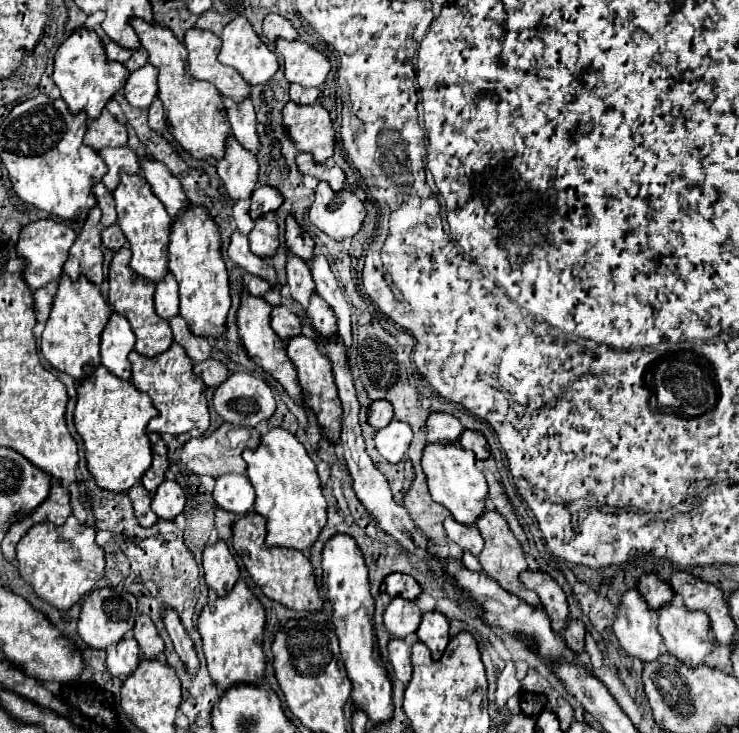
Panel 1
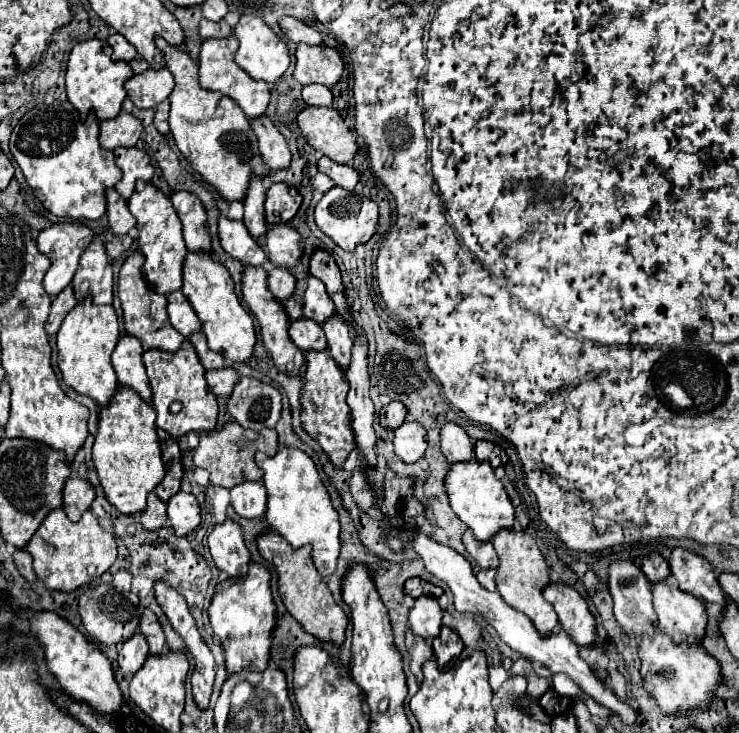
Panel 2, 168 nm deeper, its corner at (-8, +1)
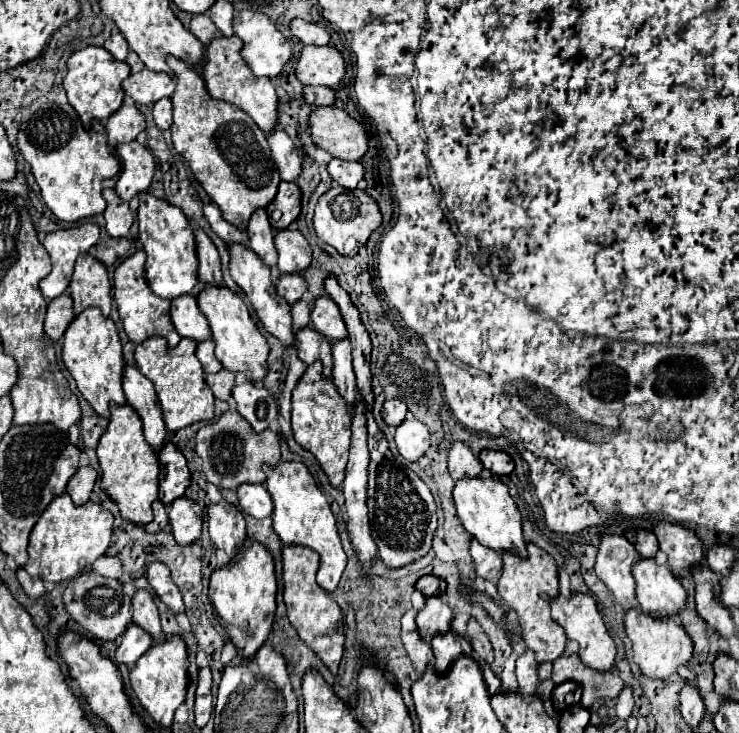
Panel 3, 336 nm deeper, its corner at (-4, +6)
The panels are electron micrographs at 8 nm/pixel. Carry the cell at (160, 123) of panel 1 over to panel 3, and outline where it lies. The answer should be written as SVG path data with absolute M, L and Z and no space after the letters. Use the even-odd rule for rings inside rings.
M161 98L153 106L153 118L155 118L155 124L161 130L171 128L171 122L173 122L173 102L171 102L171 98Z

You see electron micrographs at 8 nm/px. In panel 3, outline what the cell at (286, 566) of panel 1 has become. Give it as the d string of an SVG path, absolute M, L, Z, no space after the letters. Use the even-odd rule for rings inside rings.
M285 546L283 548L283 582L285 582L285 604L289 622L299 632L301 640L325 662L325 666L337 674L341 656L343 656L343 614L339 604L331 594L321 590L315 582L315 574L319 570L319 556L305 546Z

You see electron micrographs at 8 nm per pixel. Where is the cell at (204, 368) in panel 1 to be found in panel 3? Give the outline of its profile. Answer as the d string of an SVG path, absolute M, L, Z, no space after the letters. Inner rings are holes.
M221 370L217 374L209 374L207 376L207 384L213 390L217 400L229 400L231 398L231 390L235 386L235 374L229 370Z

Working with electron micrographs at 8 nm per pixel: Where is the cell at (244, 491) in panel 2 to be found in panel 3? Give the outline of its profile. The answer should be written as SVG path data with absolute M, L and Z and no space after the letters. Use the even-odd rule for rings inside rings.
M241 484L237 496L243 512L249 516L263 520L273 514L273 500L263 484Z

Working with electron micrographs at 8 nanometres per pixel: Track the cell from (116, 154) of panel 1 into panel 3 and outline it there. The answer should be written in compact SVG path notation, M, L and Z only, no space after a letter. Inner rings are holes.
M139 142L117 146L117 156L121 158L121 174L115 192L119 198L131 200L151 186L155 174L155 158Z

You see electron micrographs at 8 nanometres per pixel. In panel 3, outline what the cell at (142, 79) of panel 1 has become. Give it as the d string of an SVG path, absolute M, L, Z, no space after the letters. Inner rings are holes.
M143 68L137 74L131 74L123 80L123 92L133 98L137 104L153 104L165 96L171 96L175 90L175 82L165 72L153 72Z

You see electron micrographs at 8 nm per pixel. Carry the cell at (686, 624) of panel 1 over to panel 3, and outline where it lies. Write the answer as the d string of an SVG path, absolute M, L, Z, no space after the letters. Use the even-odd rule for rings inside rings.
M639 558L633 566L635 596L639 608L649 616L677 616L685 606L685 588L673 576L669 566L657 566L655 558Z

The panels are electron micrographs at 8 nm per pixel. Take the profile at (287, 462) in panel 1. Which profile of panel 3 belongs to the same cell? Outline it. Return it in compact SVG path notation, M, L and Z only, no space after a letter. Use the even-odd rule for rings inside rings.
M281 462L279 466L265 470L267 474L267 490L273 496L273 528L279 534L279 538L285 544L301 544L311 550L315 550L321 556L321 566L317 574L317 584L321 584L323 590L335 592L341 574L345 570L347 556L343 552L335 518L329 508L327 498L319 492L313 476L301 462Z

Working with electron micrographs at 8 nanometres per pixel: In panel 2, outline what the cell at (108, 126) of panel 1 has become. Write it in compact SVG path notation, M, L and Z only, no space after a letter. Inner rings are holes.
M121 111L117 117L99 123L99 143L103 149L131 147L143 133L143 125L127 111Z

